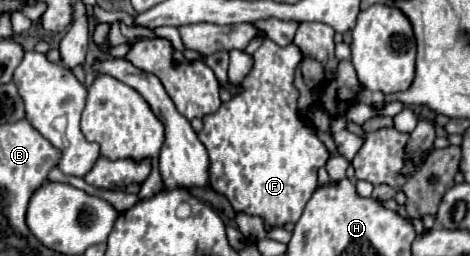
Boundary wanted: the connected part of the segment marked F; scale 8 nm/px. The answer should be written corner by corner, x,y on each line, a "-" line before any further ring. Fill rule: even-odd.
265,39
253,53
253,67
239,83
239,91
215,113
203,117
201,143
209,151
209,183
223,193
235,211
261,217
271,227
295,223
317,189
317,171
325,167
329,151
299,109
295,73
301,63
297,45
279,47

